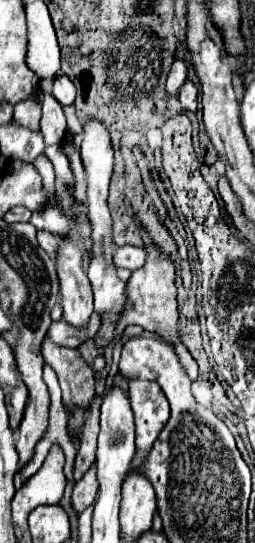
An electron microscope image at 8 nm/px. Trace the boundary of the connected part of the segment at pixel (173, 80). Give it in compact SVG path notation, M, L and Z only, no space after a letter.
M175 59L173 67L169 71L169 77L167 77L167 87L165 87L167 95L177 95L179 87L185 83L185 79L187 79L187 67L181 59Z

